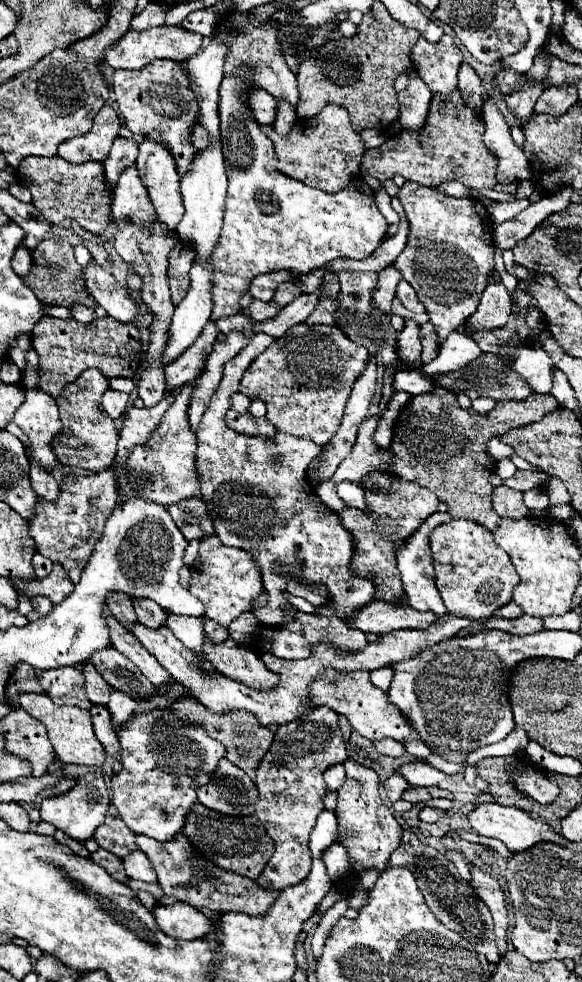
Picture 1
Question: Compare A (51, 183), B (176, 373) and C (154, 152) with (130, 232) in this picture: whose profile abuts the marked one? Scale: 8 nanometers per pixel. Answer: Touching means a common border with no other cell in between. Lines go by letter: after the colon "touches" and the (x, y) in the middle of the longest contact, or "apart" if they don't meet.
A: touches (112, 198)
B: touches (165, 377)
C: touches (150, 200)

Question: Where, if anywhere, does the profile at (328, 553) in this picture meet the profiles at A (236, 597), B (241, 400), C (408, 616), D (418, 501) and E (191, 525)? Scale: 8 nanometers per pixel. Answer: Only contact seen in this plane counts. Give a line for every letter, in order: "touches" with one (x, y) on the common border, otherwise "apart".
A: touches (247, 552)
B: touches (230, 398)
C: touches (364, 604)
D: touches (351, 557)
E: touches (207, 513)

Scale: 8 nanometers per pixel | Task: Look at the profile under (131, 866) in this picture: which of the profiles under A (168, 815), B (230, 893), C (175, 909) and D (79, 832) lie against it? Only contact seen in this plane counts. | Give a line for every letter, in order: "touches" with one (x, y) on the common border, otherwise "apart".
A: apart
B: touches (149, 862)
C: apart
D: apart

